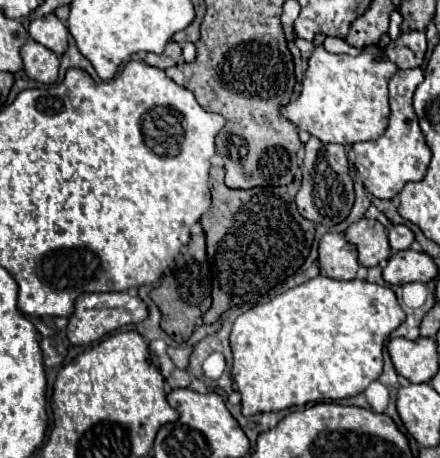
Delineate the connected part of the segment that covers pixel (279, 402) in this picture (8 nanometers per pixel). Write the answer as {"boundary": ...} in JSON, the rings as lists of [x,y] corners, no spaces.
{"boundary":[[[318,275],[294,289],[288,289],[286,293],[274,297],[268,303],[256,305],[250,311],[242,313],[232,327],[232,335],[230,335],[230,345],[232,345],[232,353],[234,353],[234,367],[232,367],[232,377],[234,383],[238,385],[238,391],[242,393],[242,413],[246,417],[256,415],[256,413],[264,413],[264,411],[280,411],[280,409],[288,409],[288,407],[302,407],[308,403],[320,403],[320,401],[336,401],[336,399],[344,399],[344,397],[354,397],[358,393],[362,393],[374,379],[380,377],[382,373],[382,349],[384,349],[384,341],[388,339],[388,335],[406,319],[406,313],[402,311],[402,307],[398,305],[398,299],[394,295],[394,291],[390,287],[382,287],[370,281],[360,281],[360,279],[352,279],[352,281],[338,281],[338,279],[330,279],[326,275]]]}

